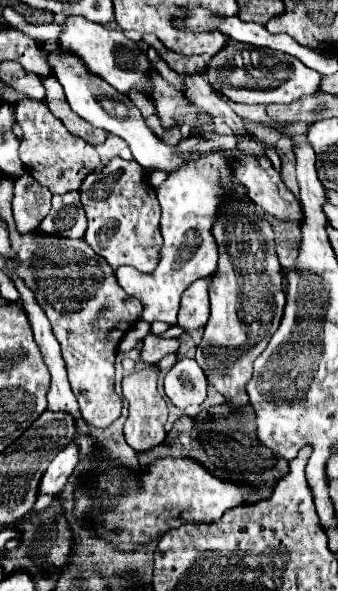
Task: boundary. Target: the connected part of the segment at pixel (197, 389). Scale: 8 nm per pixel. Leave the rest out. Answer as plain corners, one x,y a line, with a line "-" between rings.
179,359
165,375
165,395
183,411
197,409
207,397
207,379
195,359

